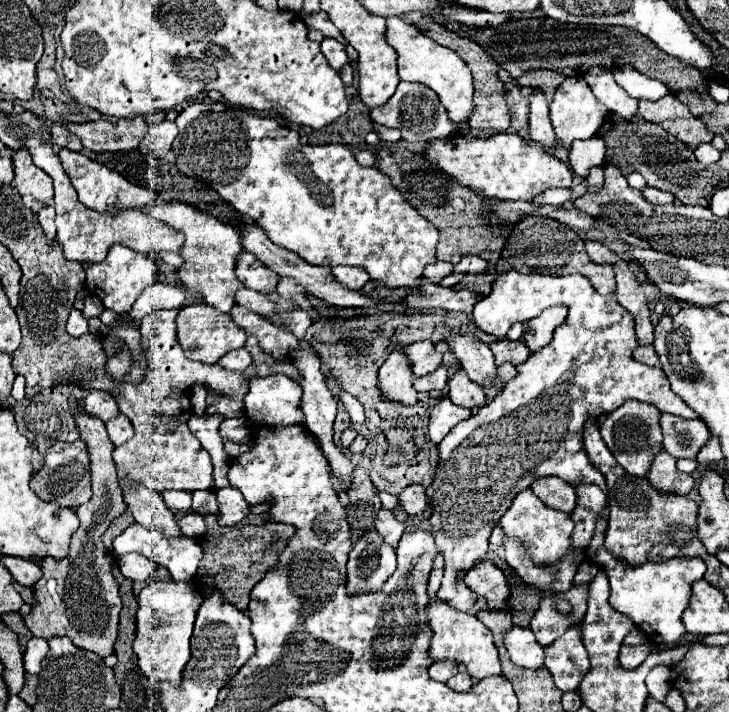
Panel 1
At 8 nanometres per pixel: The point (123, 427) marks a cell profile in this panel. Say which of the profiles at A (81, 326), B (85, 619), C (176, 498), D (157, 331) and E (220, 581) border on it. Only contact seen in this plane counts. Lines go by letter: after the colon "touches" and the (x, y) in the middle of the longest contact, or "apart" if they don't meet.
A: apart
B: touches (109, 436)
C: apart
D: touches (132, 426)
E: apart

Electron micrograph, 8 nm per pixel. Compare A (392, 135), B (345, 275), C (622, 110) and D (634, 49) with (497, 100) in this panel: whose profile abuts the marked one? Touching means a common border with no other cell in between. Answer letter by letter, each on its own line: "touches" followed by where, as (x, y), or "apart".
A: apart
B: apart
C: apart
D: touches (469, 39)

